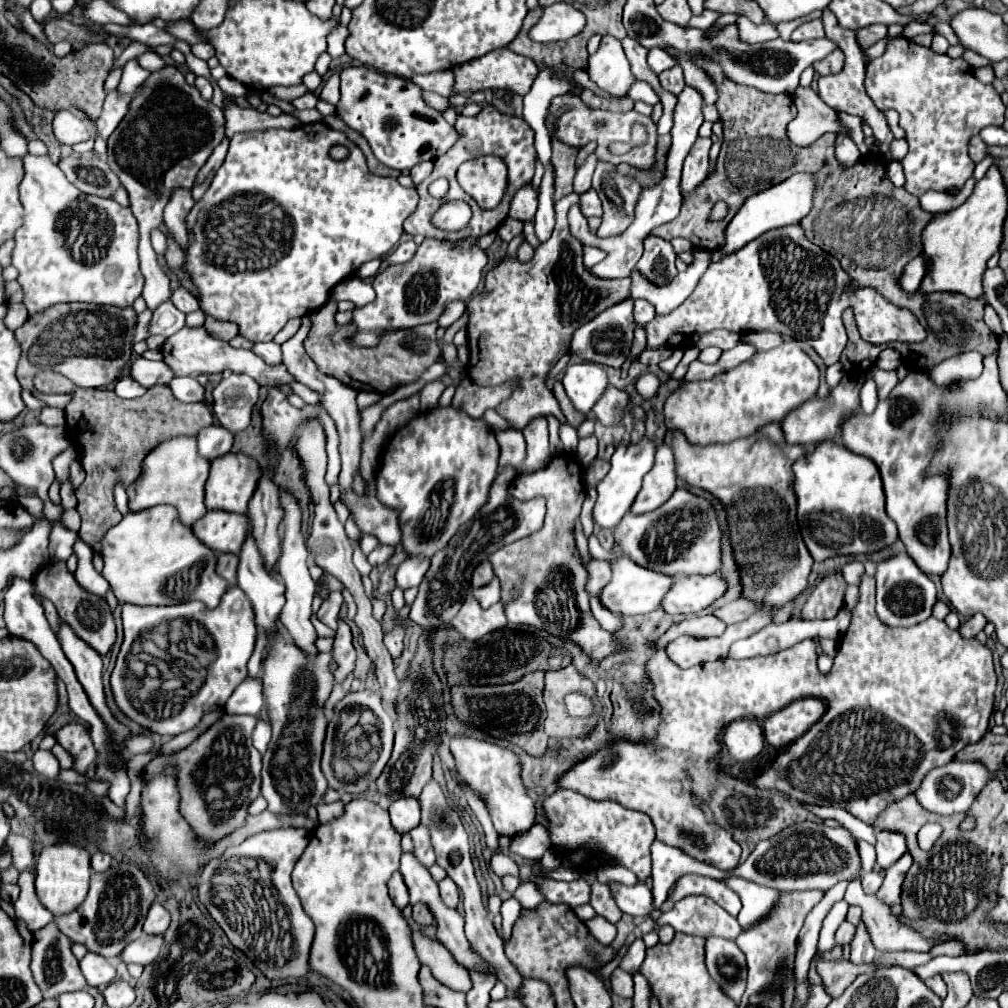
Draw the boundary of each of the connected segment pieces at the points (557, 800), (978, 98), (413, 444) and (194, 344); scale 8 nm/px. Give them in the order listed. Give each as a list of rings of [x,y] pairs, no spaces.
[[[557,790],[555,794],[547,796],[543,810],[553,850],[559,850],[563,856],[584,847],[589,850],[589,856],[581,864],[573,866],[573,870],[579,874],[599,866],[601,862],[617,862],[635,872],[641,882],[651,876],[649,846],[655,840],[655,828],[647,814],[624,808],[611,800],[591,800],[573,790]]]
[[[907,38],[889,42],[885,54],[869,62],[865,88],[879,110],[895,108],[899,112],[899,126],[905,130],[905,140],[909,142],[909,154],[901,160],[905,170],[905,188],[915,196],[921,196],[925,190],[959,190],[973,176],[975,168],[975,162],[967,154],[971,136],[979,134],[985,126],[1001,126],[1005,120],[1005,104],[1001,102],[1001,96],[991,84],[981,84],[973,76],[973,68],[963,58],[953,60],[947,54],[935,54],[931,48],[919,46]]]
[[[451,406],[419,414],[395,432],[375,480],[377,498],[401,512],[401,544],[407,554],[433,556],[465,520],[477,514],[495,480],[497,460],[499,444],[491,426]]]
[[[201,326],[201,328],[181,328],[177,334],[169,336],[161,348],[163,360],[165,364],[169,364],[173,368],[173,372],[177,376],[195,376],[195,374],[221,374],[223,370],[231,370],[235,374],[247,374],[253,380],[257,380],[259,386],[281,386],[281,384],[291,384],[295,382],[293,376],[289,376],[287,368],[283,364],[277,366],[269,366],[265,360],[261,360],[257,354],[253,354],[251,350],[237,350],[231,348],[227,342],[221,342],[213,336],[209,336],[209,332]]]

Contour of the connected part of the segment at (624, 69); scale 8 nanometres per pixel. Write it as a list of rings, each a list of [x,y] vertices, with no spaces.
[[[603,36],[597,54],[589,56],[589,78],[605,92],[623,96],[635,76],[629,70],[629,62],[621,42],[613,36]]]

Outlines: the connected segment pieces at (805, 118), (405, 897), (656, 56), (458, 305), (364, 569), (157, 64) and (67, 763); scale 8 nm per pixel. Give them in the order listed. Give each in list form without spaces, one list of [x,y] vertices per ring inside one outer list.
[[[799,86],[793,92],[793,100],[799,108],[799,114],[789,124],[789,138],[793,138],[797,146],[813,144],[823,132],[849,136],[847,128],[839,122],[837,112],[833,112],[827,104],[821,104],[821,98],[811,88]]]
[[[393,872],[393,876],[389,878],[387,882],[387,888],[389,888],[389,896],[393,900],[393,904],[401,910],[409,904],[409,892],[405,888],[405,882],[403,882],[403,876],[399,872]]]
[[[653,48],[653,50],[649,52],[649,66],[653,68],[655,74],[661,74],[663,70],[673,68],[675,64],[677,64],[675,58],[669,56],[669,54],[667,54],[665,50],[661,50],[661,48]]]
[[[451,302],[451,304],[443,310],[443,316],[441,316],[437,322],[439,322],[439,326],[449,328],[455,320],[459,320],[459,318],[463,316],[463,312],[465,312],[465,302]]]
[[[359,546],[354,548],[353,562],[362,576],[368,576],[370,574],[372,566],[367,561],[366,555],[363,554]]]
[[[151,50],[151,52],[145,52],[145,54],[139,56],[137,60],[139,60],[139,64],[141,64],[143,68],[147,68],[147,70],[151,70],[151,72],[161,70],[161,68],[167,66],[167,60],[163,60],[163,58],[161,58],[159,54],[155,54],[153,50]]]
[[[55,744],[51,752],[57,756],[61,768],[73,768],[73,766],[75,766],[75,758],[73,758],[73,756],[71,756],[71,754],[61,746],[61,744]]]

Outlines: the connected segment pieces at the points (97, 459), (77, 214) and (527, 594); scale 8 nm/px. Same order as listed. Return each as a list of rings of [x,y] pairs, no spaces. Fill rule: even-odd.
[[[41,372],[35,376],[35,388],[45,394],[71,394],[73,400],[67,406],[69,434],[73,436],[77,448],[81,446],[81,464],[87,472],[85,482],[75,490],[77,510],[81,514],[81,530],[79,536],[85,544],[95,544],[101,540],[109,528],[113,528],[123,516],[115,508],[113,486],[117,480],[123,480],[125,486],[133,484],[141,474],[143,458],[161,442],[171,440],[175,436],[197,436],[197,432],[205,426],[213,424],[213,414],[205,402],[185,404],[179,402],[173,392],[165,386],[149,388],[141,398],[123,400],[113,390],[107,388],[79,388],[69,382],[65,376],[55,372]],[[75,408],[75,412],[73,412]],[[95,428],[95,434],[93,434]],[[97,440],[107,442],[107,454],[99,446]]]
[[[27,154],[23,158],[25,178],[19,186],[21,204],[25,208],[25,222],[15,232],[13,266],[19,276],[17,282],[23,288],[23,304],[29,316],[47,310],[59,302],[91,302],[99,306],[131,308],[141,296],[145,278],[139,270],[137,256],[137,220],[129,208],[119,206],[115,200],[101,200],[97,196],[85,196],[63,174],[63,170],[51,162],[49,156]]]
[[[555,456],[545,468],[517,476],[511,484],[509,496],[517,500],[529,500],[533,496],[547,498],[547,514],[541,530],[489,556],[495,576],[501,580],[501,596],[505,596],[505,600],[507,594],[509,598],[511,594],[515,594],[517,582],[521,582],[523,578],[521,594],[515,602],[509,602],[505,610],[509,624],[527,624],[541,628],[561,640],[567,638],[575,646],[579,646],[593,662],[625,650],[625,646],[617,638],[613,638],[613,634],[605,632],[593,618],[589,608],[589,594],[585,592],[585,568],[573,554],[573,524],[581,512],[581,504],[585,498],[581,466],[577,464],[577,460],[569,456]]]

